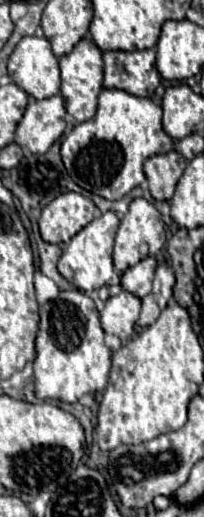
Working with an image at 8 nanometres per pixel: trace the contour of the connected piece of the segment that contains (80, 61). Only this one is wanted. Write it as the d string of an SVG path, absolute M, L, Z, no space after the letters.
M82 38L70 54L60 58L60 72L64 74L64 82L60 84L60 88L64 88L64 92L60 92L60 94L64 96L66 112L70 116L74 116L78 122L90 120L96 112L98 96L102 92L102 68L104 68L102 52L90 38Z

